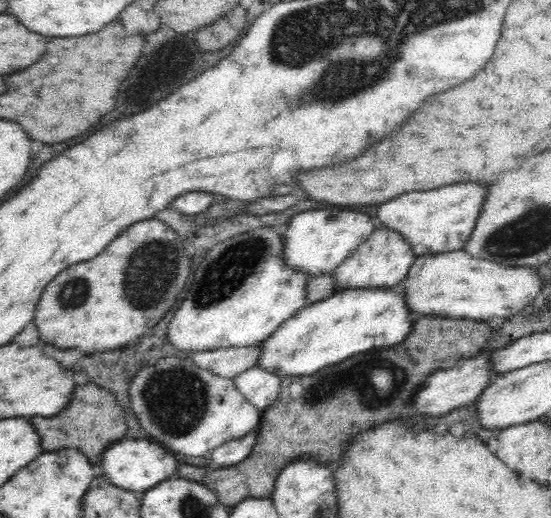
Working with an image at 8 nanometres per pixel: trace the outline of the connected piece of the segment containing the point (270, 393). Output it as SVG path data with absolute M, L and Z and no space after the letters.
M250 367L233 378L236 388L246 401L263 413L276 400L281 378L260 367Z

